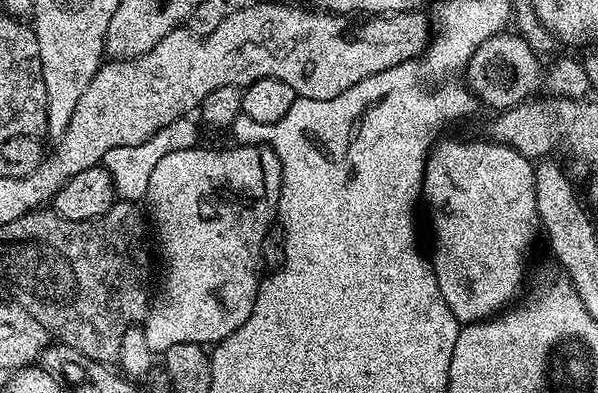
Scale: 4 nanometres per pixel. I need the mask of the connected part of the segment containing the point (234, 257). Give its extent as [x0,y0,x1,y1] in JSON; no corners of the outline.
[142,147,280,352]

